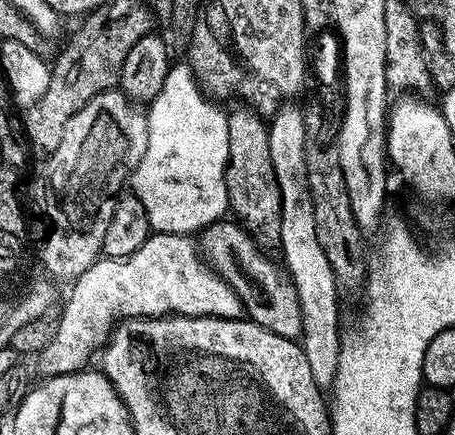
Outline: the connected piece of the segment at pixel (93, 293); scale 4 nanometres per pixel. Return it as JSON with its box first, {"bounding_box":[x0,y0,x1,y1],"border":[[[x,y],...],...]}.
{"bounding_box":[38,233,244,376],"border":[[[151,233],[128,256],[99,257],[73,279],[71,286],[74,287],[58,318],[58,327],[38,354],[42,376],[73,374],[83,369],[89,363],[86,361],[90,353],[103,345],[119,320],[159,314],[188,314],[197,318],[242,318],[244,314],[240,296],[214,271],[200,253],[199,243],[189,234]]]}

